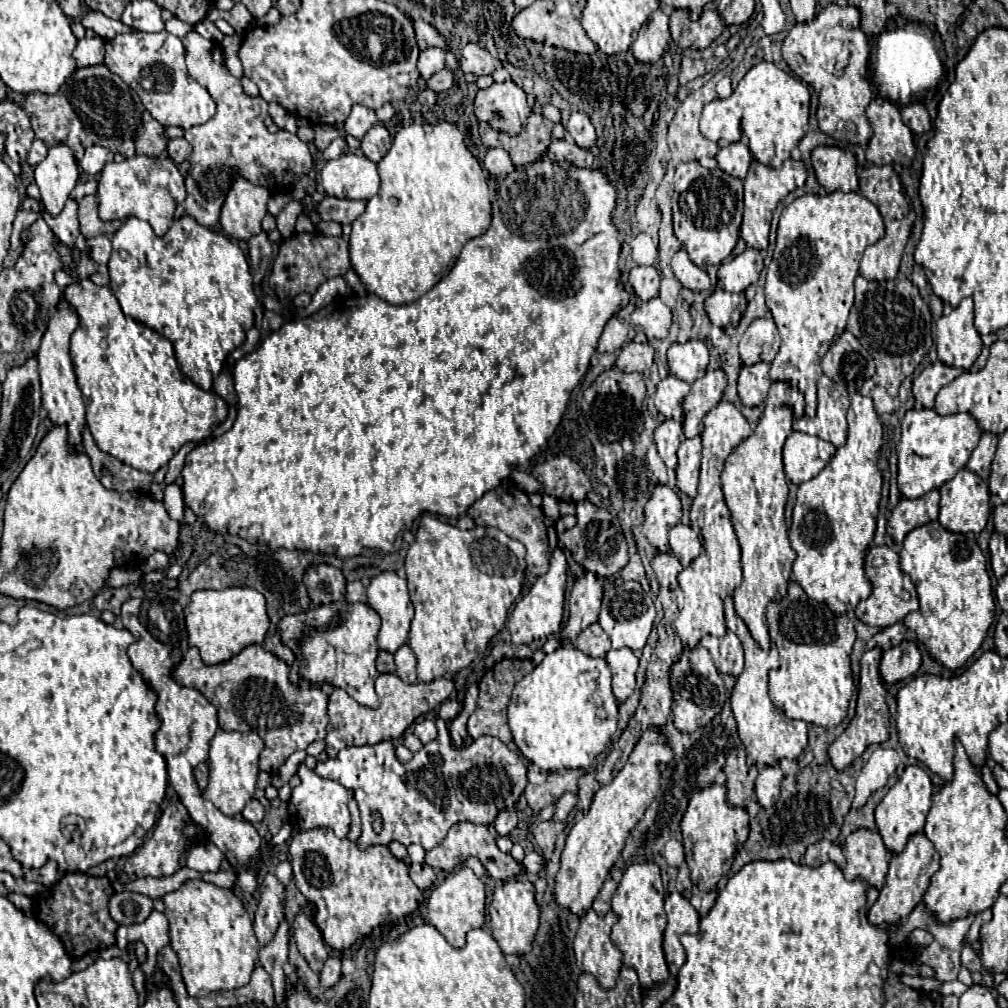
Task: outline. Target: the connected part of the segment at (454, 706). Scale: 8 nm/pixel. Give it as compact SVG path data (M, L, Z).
M444 701L442 705L440 705L440 711L438 711L438 715L444 719L444 721L450 721L450 719L454 719L456 715L458 715L458 711L460 711L460 705L458 705L458 701Z

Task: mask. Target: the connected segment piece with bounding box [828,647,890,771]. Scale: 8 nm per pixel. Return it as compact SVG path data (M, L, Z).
M874 647L874 649L868 649L864 655L862 655L862 671L860 671L860 687L858 687L858 707L856 707L856 717L850 721L848 729L828 747L828 755L832 759L832 765L842 771L844 767L848 767L856 757L860 757L868 745L872 743L884 743L888 739L888 727L890 727L890 711L888 711L888 705L886 705L886 689L884 689L884 683L880 683L880 671L878 671L878 665L880 665L880 659L882 659L882 651L880 647Z

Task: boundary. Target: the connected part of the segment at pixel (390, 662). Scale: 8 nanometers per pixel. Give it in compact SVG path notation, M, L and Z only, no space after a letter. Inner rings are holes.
M380 651L378 653L378 659L376 659L376 667L378 667L380 673L394 673L396 671L394 655L392 653L386 653L386 651Z

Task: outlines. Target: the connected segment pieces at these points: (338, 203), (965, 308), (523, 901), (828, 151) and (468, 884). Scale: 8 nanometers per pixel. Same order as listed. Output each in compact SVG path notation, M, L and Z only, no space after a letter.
M324 197L316 205L316 213L322 221L336 221L340 225L352 223L356 217L360 217L366 209L366 201L350 201L350 199L338 199L338 197Z
M962 299L948 315L942 315L936 323L936 347L938 359L946 365L970 369L982 351L980 333L974 327L972 299Z
M508 879L504 885L496 887L494 897L490 901L488 907L488 915L490 915L490 927L492 927L492 937L498 941L500 949L508 955L508 953L516 953L516 955L524 955L532 949L536 931L538 931L538 917L540 917L540 909L534 901L534 885L530 881L524 879Z
M816 147L812 151L812 165L818 183L830 191L858 191L856 159L850 151L840 147Z
M462 865L452 871L442 885L438 885L428 897L428 921L444 935L452 947L464 947L466 933L486 923L486 895L484 883L472 873L470 867Z

